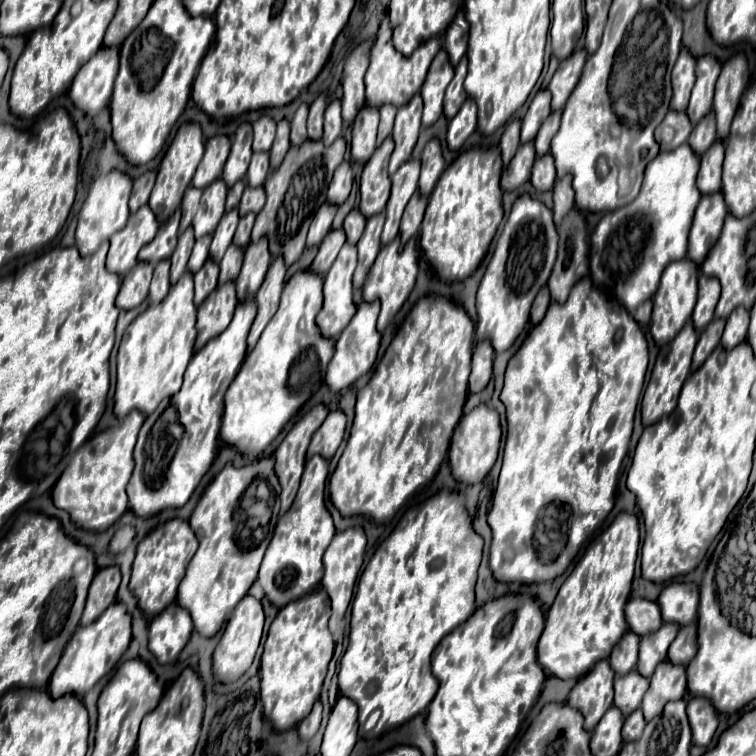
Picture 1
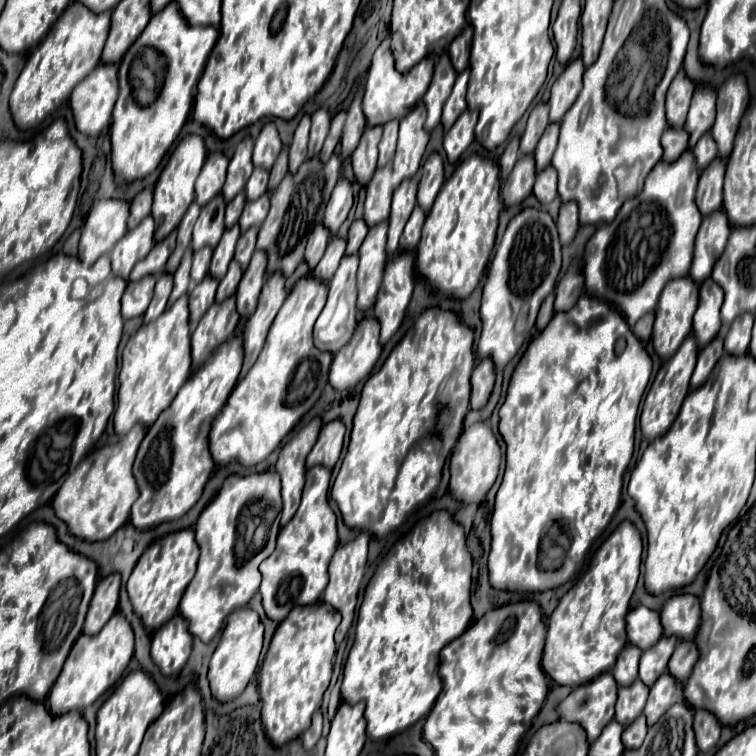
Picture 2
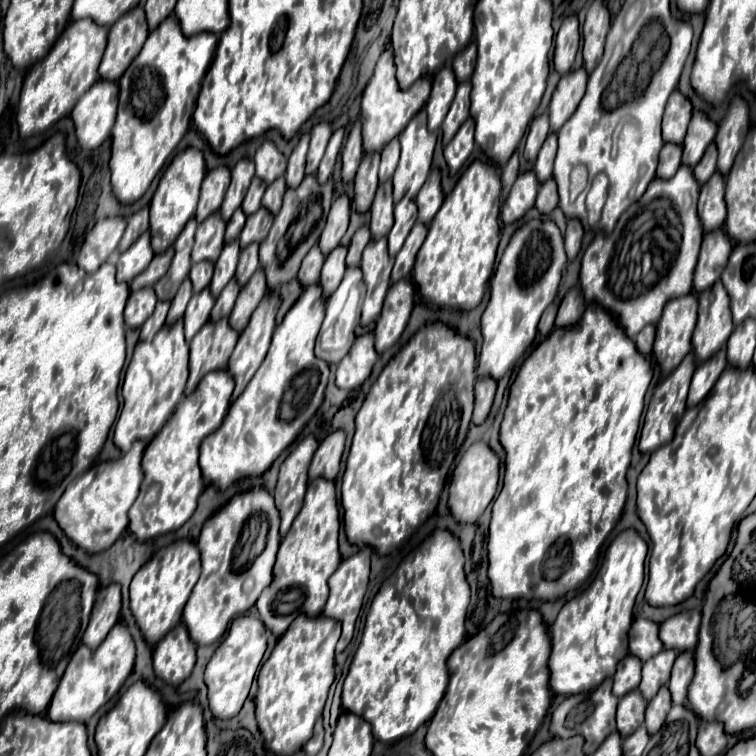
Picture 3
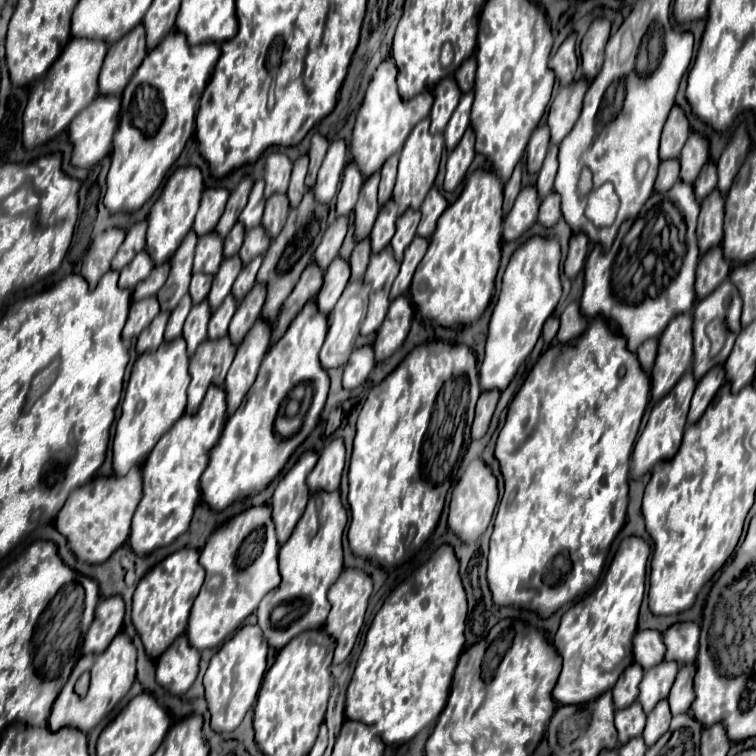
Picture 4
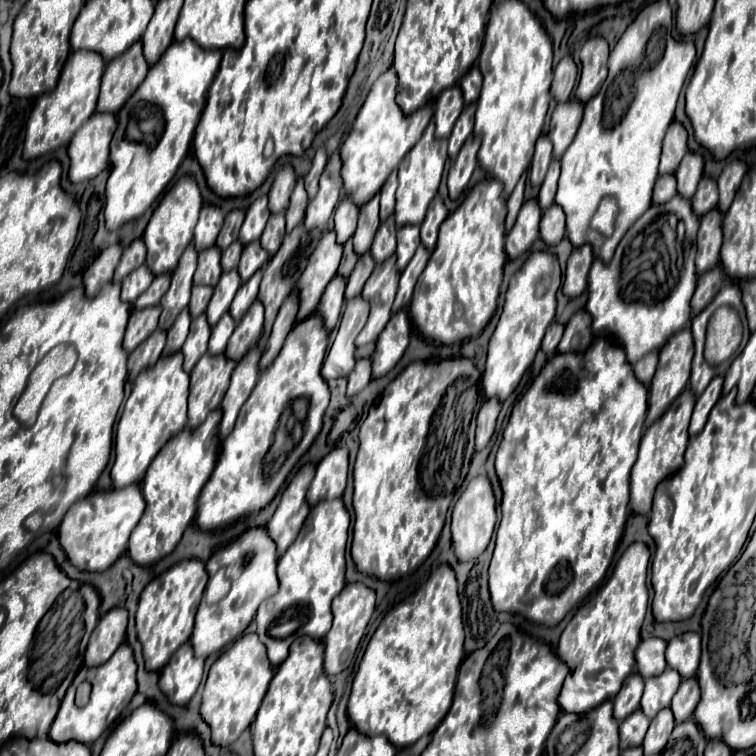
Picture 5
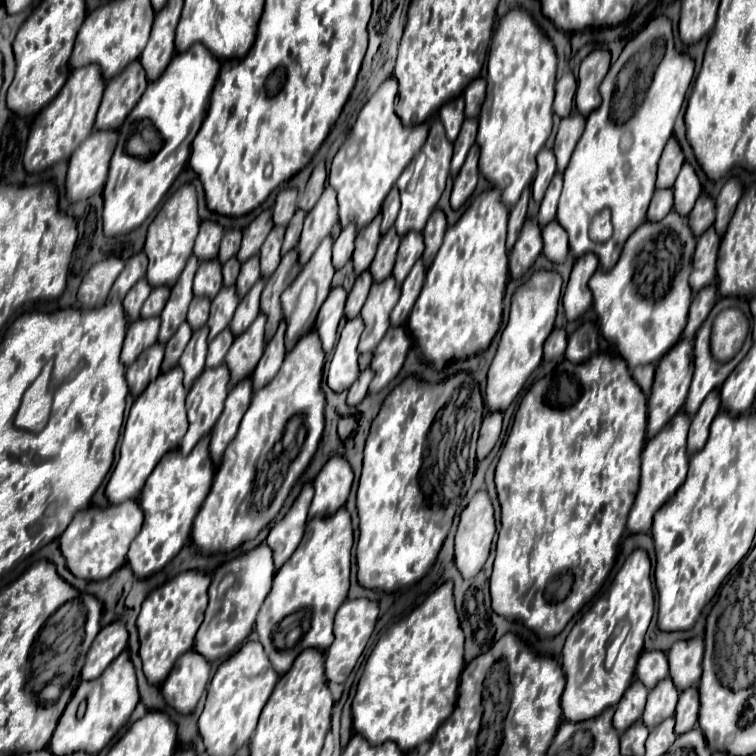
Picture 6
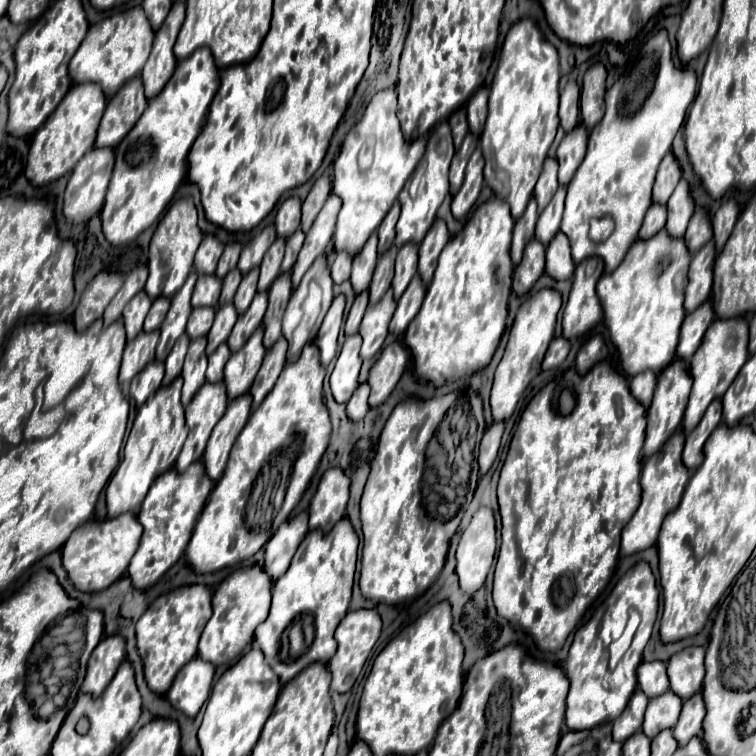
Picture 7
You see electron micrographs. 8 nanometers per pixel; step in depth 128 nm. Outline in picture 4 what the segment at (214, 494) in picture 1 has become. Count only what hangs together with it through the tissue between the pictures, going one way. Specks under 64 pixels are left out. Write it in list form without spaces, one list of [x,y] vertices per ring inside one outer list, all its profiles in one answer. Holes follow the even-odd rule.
[[[260,506],[260,508],[250,508],[236,518],[232,518],[228,524],[218,528],[206,542],[206,546],[200,550],[200,564],[206,568],[208,576],[220,574],[224,578],[224,584],[220,586],[218,592],[210,592],[206,588],[200,590],[200,596],[194,600],[192,606],[192,616],[188,620],[188,640],[190,646],[196,650],[206,650],[206,648],[216,648],[220,646],[230,634],[234,634],[242,622],[258,608],[260,600],[274,590],[280,584],[280,574],[278,574],[278,553],[280,546],[276,540],[272,516],[270,516],[270,506]],[[258,528],[264,528],[264,540],[262,540],[262,550],[250,554],[250,558],[240,558],[238,552],[242,548],[242,542],[246,536]]]

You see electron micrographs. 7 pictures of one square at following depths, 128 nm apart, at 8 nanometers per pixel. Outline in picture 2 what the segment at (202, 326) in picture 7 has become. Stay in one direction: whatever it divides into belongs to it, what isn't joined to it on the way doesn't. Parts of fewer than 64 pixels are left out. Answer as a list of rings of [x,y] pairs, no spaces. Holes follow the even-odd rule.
[[[202,248],[200,252],[194,254],[194,262],[192,262],[192,280],[194,280],[194,284],[200,284],[208,276],[210,260],[212,260],[212,250],[210,248]]]

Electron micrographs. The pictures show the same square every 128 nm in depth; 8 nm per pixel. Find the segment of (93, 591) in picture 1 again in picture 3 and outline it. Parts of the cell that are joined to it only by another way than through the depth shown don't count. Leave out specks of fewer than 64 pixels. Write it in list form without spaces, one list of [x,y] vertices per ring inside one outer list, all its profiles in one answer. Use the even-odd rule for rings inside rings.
[[[110,584],[106,588],[98,590],[96,596],[96,608],[92,610],[90,624],[82,636],[82,642],[88,648],[98,648],[102,640],[108,636],[114,624],[120,620],[120,608],[122,608],[122,594],[118,584]]]

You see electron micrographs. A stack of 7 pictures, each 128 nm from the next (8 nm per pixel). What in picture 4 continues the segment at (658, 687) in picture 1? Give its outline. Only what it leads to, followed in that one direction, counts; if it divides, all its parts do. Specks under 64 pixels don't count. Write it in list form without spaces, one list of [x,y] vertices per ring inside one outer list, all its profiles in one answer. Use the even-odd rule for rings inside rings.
[[[662,700],[660,704],[656,704],[656,708],[648,714],[648,722],[646,722],[646,728],[644,728],[644,742],[646,746],[652,746],[656,744],[656,740],[668,730],[670,726],[670,706],[668,706],[668,700]]]

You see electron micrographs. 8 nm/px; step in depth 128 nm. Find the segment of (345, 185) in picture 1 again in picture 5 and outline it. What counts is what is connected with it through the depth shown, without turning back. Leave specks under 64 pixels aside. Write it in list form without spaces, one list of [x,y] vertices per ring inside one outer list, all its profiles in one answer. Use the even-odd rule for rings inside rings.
[[[330,230],[322,236],[316,250],[312,252],[306,270],[302,272],[300,280],[296,282],[296,294],[300,300],[296,322],[308,318],[312,312],[316,312],[320,302],[320,296],[324,294],[324,288],[328,282],[336,276],[338,264],[342,258],[342,248],[336,244],[336,232]]]

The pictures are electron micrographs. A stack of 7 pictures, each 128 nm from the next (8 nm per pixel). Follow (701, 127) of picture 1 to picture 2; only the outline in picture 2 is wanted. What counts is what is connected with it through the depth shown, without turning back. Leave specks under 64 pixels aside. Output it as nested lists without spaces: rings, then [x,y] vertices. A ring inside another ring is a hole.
[[[706,132],[702,138],[700,138],[700,144],[696,144],[696,148],[692,150],[694,158],[696,158],[696,164],[698,164],[698,170],[704,170],[716,156],[718,156],[718,150],[716,150],[716,142],[712,140],[712,134]]]

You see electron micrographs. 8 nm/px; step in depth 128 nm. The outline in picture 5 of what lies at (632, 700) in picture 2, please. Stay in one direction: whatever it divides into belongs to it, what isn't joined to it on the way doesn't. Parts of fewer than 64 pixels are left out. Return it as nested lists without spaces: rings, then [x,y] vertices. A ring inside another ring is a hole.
[[[636,712],[636,716],[628,716],[628,720],[620,724],[620,750],[640,746],[646,736],[648,724],[650,720],[642,712]]]

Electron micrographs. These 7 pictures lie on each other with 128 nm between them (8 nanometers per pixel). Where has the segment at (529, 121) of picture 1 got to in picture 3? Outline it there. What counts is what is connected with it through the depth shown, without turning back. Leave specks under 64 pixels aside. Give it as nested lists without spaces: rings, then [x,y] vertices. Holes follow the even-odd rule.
[[[542,114],[542,116],[536,116],[530,124],[530,130],[528,130],[528,136],[526,136],[526,148],[524,148],[524,158],[528,162],[534,162],[546,136],[550,132],[550,126],[548,126],[548,114]]]

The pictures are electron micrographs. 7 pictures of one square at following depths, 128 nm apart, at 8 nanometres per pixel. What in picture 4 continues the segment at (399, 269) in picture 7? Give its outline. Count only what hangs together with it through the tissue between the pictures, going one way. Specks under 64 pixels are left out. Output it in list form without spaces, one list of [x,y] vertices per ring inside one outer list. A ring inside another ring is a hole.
[[[404,212],[404,216],[400,216],[400,220],[396,222],[396,234],[392,238],[392,248],[394,248],[394,256],[398,262],[402,262],[404,250],[414,240],[418,222],[420,222],[420,212]]]

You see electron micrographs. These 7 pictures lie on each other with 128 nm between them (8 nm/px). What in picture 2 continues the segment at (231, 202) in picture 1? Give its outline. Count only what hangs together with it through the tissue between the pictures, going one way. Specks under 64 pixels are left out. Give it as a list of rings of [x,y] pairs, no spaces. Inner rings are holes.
[[[240,192],[240,196],[236,196],[236,200],[232,200],[232,204],[228,204],[228,208],[226,208],[226,226],[228,228],[238,224],[238,218],[240,218],[240,214],[244,210],[244,204],[246,204],[244,192]]]

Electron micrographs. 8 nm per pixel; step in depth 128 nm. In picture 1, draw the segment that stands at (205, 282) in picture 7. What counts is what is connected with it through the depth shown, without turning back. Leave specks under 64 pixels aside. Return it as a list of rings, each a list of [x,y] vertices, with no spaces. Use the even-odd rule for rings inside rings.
[[[216,180],[216,184],[210,184],[202,192],[202,208],[198,208],[192,228],[196,232],[196,238],[202,238],[206,234],[214,234],[220,218],[224,216],[224,202],[226,202],[226,192],[222,180]]]

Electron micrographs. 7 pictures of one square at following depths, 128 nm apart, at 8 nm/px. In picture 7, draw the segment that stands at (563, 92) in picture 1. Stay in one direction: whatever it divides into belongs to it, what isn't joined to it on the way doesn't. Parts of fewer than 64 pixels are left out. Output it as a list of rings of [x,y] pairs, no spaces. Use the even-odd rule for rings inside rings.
[[[580,124],[580,128],[576,128],[576,132],[570,132],[560,142],[560,146],[558,146],[558,162],[560,162],[558,180],[562,186],[570,184],[572,176],[576,174],[578,166],[582,164],[582,160],[586,156],[586,148],[588,148],[588,132],[582,124]]]

